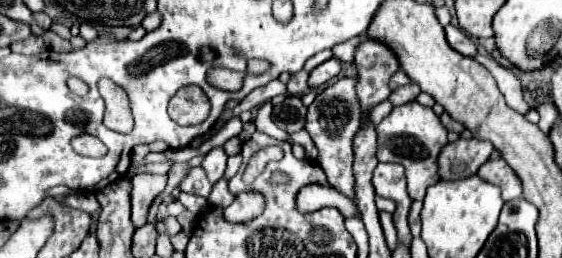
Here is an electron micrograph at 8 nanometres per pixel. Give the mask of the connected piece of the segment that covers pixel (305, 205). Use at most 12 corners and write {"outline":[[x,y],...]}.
{"outline":[[308,184],[298,192],[298,210],[334,206],[344,216],[354,206],[326,184]]}

